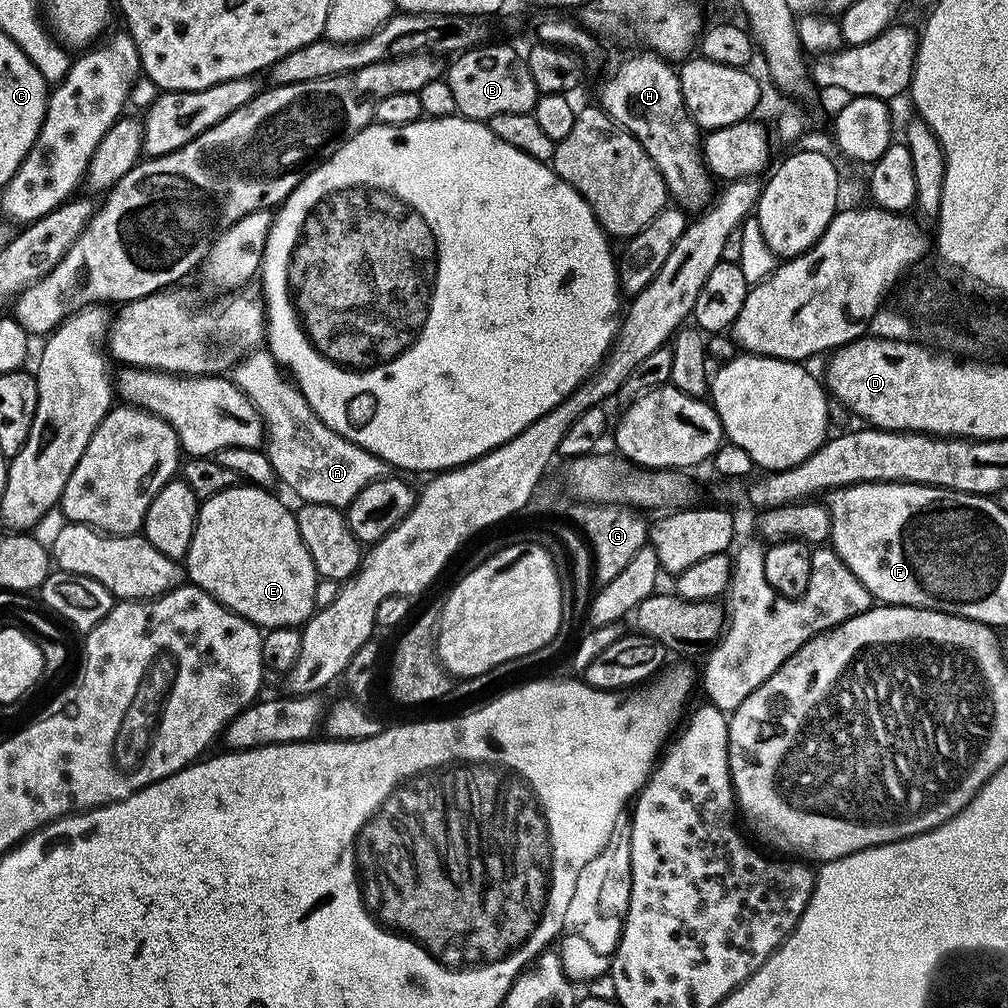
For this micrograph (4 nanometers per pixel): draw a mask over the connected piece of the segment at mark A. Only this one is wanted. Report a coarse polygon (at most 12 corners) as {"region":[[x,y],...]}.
{"region":[[272,353],[232,378],[303,503],[345,509],[390,466],[313,412]]}

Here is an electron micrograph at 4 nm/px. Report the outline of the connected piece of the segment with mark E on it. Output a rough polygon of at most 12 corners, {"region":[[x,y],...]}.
{"region":[[235,486],[196,513],[186,576],[261,629],[317,611],[296,513]]}

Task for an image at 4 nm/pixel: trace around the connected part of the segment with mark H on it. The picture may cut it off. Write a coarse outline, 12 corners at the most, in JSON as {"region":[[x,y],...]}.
{"region":[[654,52],[600,84],[599,107],[650,154],[669,197],[714,196],[680,73]]}

